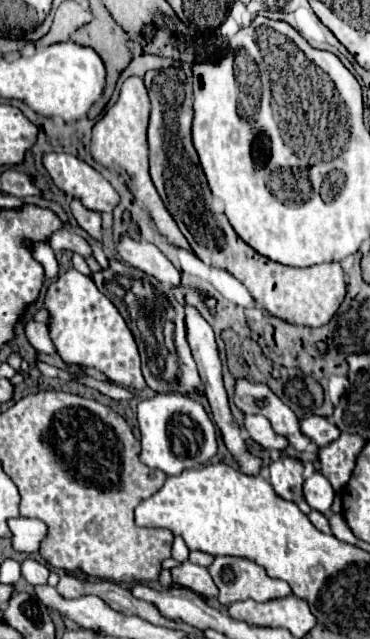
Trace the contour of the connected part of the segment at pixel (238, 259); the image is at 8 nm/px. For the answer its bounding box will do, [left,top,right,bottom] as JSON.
[144,68,346,328]

